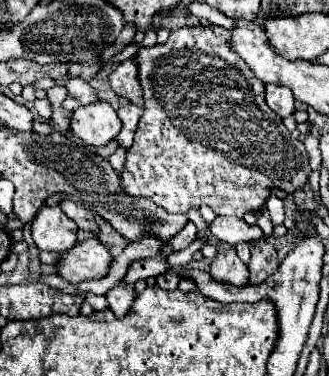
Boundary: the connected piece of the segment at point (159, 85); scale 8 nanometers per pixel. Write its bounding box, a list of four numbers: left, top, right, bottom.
[121,25,311,219]

